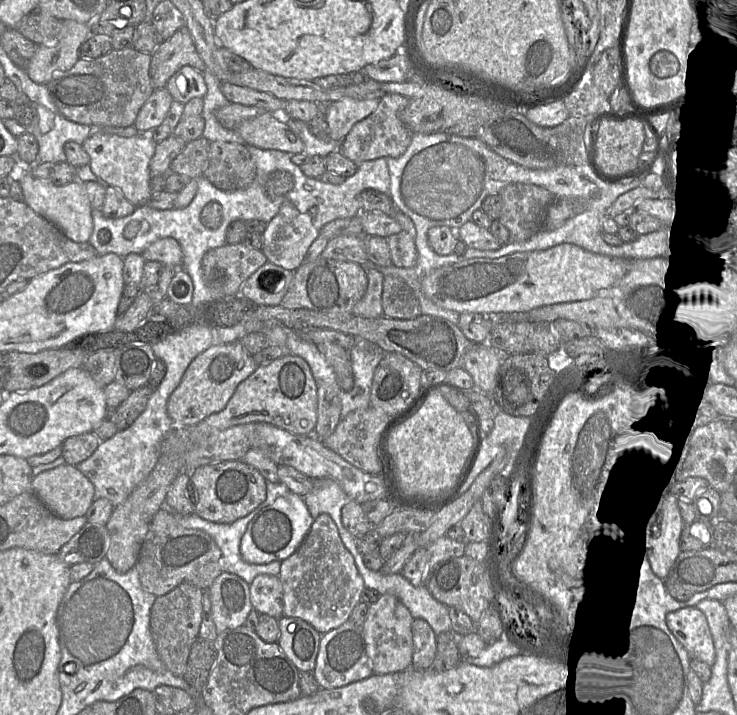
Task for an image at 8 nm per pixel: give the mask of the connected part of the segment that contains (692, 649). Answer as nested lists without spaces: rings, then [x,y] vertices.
[[[684,607],[669,612],[664,617],[665,632],[672,637],[677,646],[689,660],[697,660],[706,666],[713,662],[713,641],[705,615],[695,607]]]

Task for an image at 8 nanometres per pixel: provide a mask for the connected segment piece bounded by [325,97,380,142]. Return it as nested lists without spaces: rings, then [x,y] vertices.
[[[344,97],[325,106],[325,117],[329,127],[329,139],[341,142],[359,121],[371,115],[380,99],[354,99]]]

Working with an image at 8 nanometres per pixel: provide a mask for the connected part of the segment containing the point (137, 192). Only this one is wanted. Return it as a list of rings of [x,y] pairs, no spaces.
[[[97,133],[87,138],[81,145],[90,157],[89,166],[105,186],[119,190],[134,206],[148,203],[153,193],[150,188],[150,162],[154,156],[156,142],[149,135],[125,138],[114,134]]]

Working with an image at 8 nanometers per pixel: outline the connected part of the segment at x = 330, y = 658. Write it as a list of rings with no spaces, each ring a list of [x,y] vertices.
[[[348,620],[321,636],[316,665],[312,672],[320,689],[342,687],[365,679],[373,673],[372,663],[365,650],[362,626]]]

